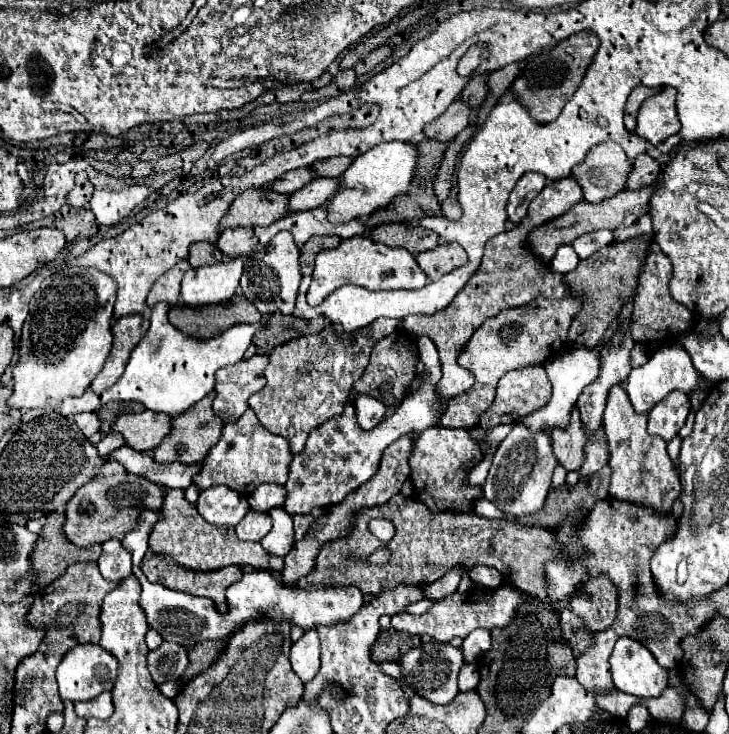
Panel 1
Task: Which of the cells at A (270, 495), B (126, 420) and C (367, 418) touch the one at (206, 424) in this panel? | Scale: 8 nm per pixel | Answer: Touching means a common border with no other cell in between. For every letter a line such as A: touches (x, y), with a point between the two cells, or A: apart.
A: apart
B: touches (165, 436)
C: apart

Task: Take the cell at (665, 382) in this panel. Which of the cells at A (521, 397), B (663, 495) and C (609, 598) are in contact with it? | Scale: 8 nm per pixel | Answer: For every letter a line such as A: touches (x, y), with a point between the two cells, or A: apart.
A: apart
B: touches (630, 402)
C: apart

